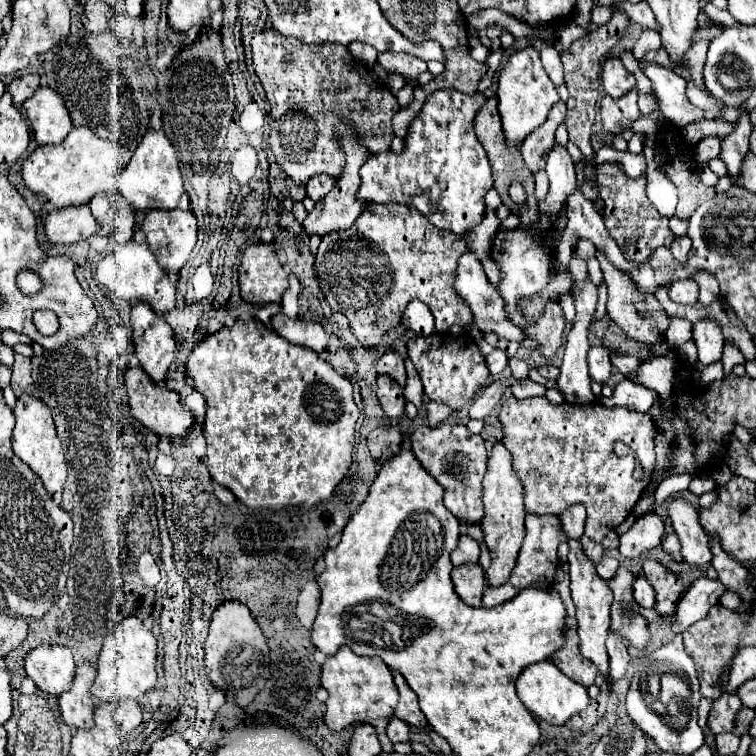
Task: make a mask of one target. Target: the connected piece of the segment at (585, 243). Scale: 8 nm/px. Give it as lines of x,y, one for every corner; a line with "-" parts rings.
582,238
578,241
575,251
580,258
587,260
595,256
596,247
591,241

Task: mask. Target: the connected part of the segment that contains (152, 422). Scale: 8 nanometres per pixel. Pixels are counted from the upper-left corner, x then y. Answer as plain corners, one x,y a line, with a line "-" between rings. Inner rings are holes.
129,368
125,372
125,388
129,396
131,416
153,434
165,436
165,438
179,438
193,426
193,416
191,412
185,412
185,408
181,406
179,394
175,390
169,390
165,384
151,382
141,368

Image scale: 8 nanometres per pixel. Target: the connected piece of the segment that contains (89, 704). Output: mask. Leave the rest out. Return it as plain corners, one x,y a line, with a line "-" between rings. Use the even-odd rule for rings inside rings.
79,662
71,690
59,698
61,720
73,730
87,730
93,724
93,708
95,708
91,696
93,680
95,680
95,666

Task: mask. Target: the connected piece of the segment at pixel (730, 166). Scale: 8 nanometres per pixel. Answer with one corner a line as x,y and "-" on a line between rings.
743,114
735,124
733,134
721,140
719,158
727,164
727,170
731,176
739,176
739,172
743,172
743,154
749,152
749,134
751,134
749,116

